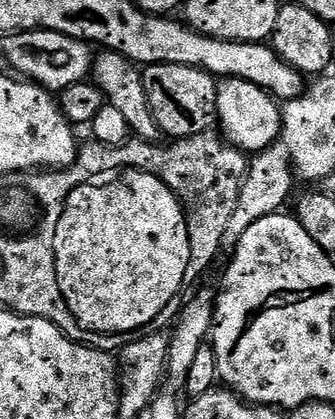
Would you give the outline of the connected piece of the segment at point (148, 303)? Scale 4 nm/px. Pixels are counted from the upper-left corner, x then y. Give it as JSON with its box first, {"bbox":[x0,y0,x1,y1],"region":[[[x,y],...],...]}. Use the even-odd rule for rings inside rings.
{"bbox":[54,169,194,334],"region":[[[125,169],[115,179],[104,179],[99,183],[83,185],[68,196],[62,211],[62,219],[58,219],[58,231],[54,235],[54,259],[58,271],[58,287],[70,307],[74,319],[82,328],[95,333],[135,334],[137,331],[147,330],[149,328],[147,325],[179,295],[180,288],[183,287],[184,280],[188,277],[188,268],[194,265],[194,258],[190,255],[190,235],[180,200],[172,194],[170,187],[166,187],[166,183],[162,183],[162,179],[149,173],[139,173],[137,169]]]}

